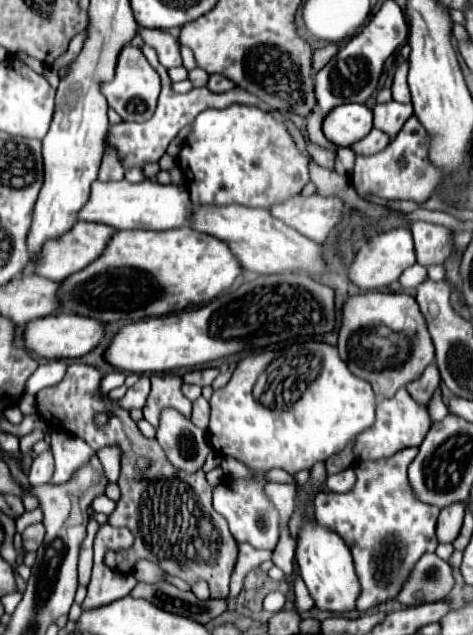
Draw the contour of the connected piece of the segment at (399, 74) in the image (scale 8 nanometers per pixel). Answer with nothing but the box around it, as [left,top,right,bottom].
[391,61,409,103]

